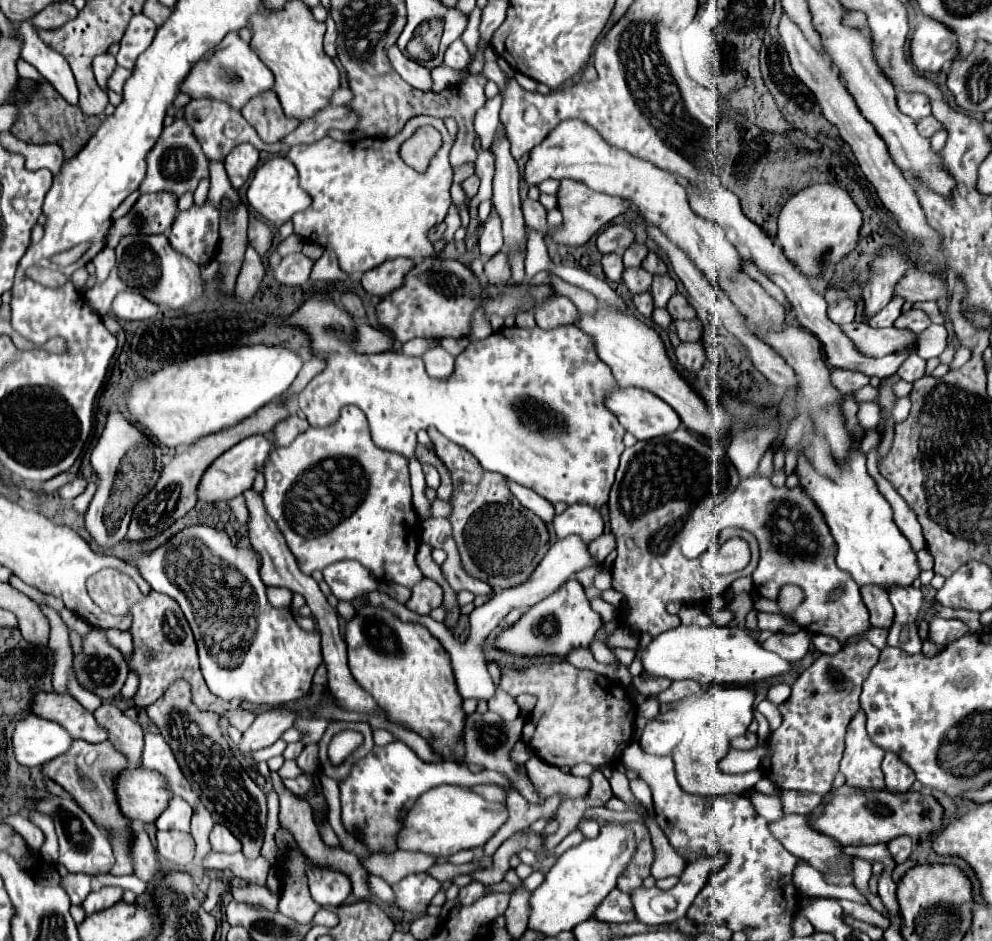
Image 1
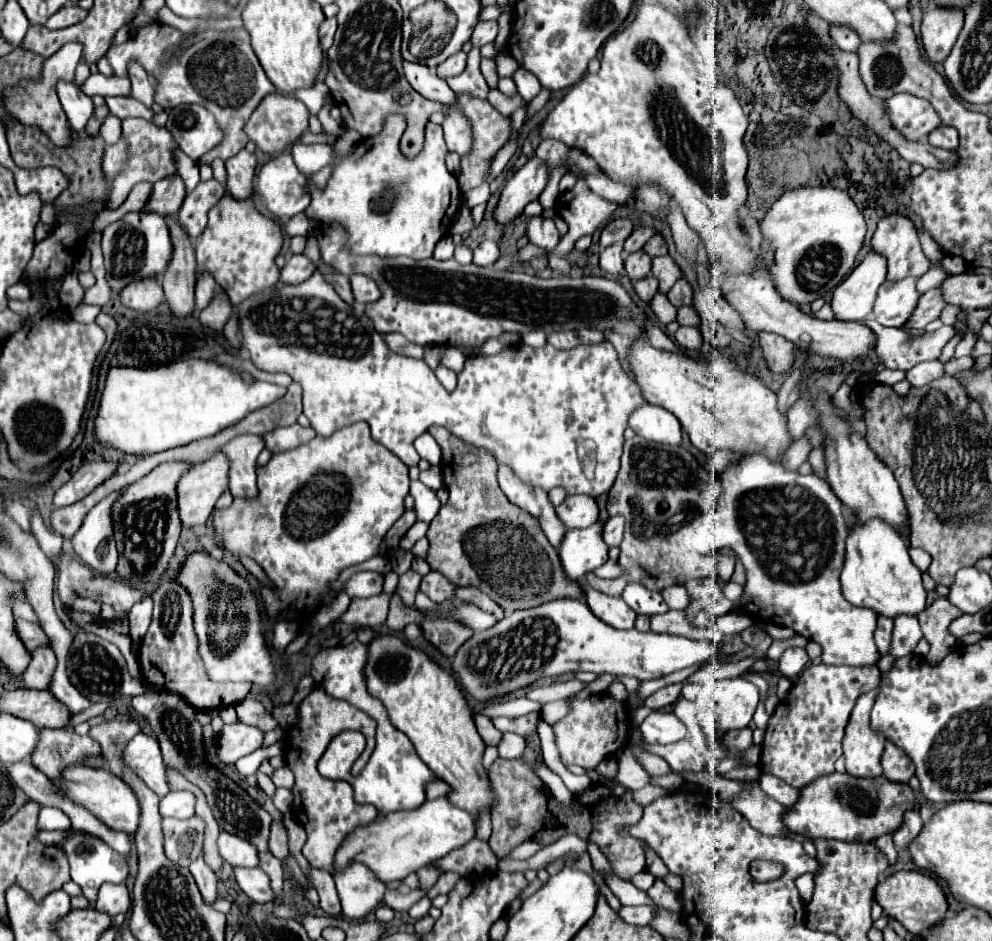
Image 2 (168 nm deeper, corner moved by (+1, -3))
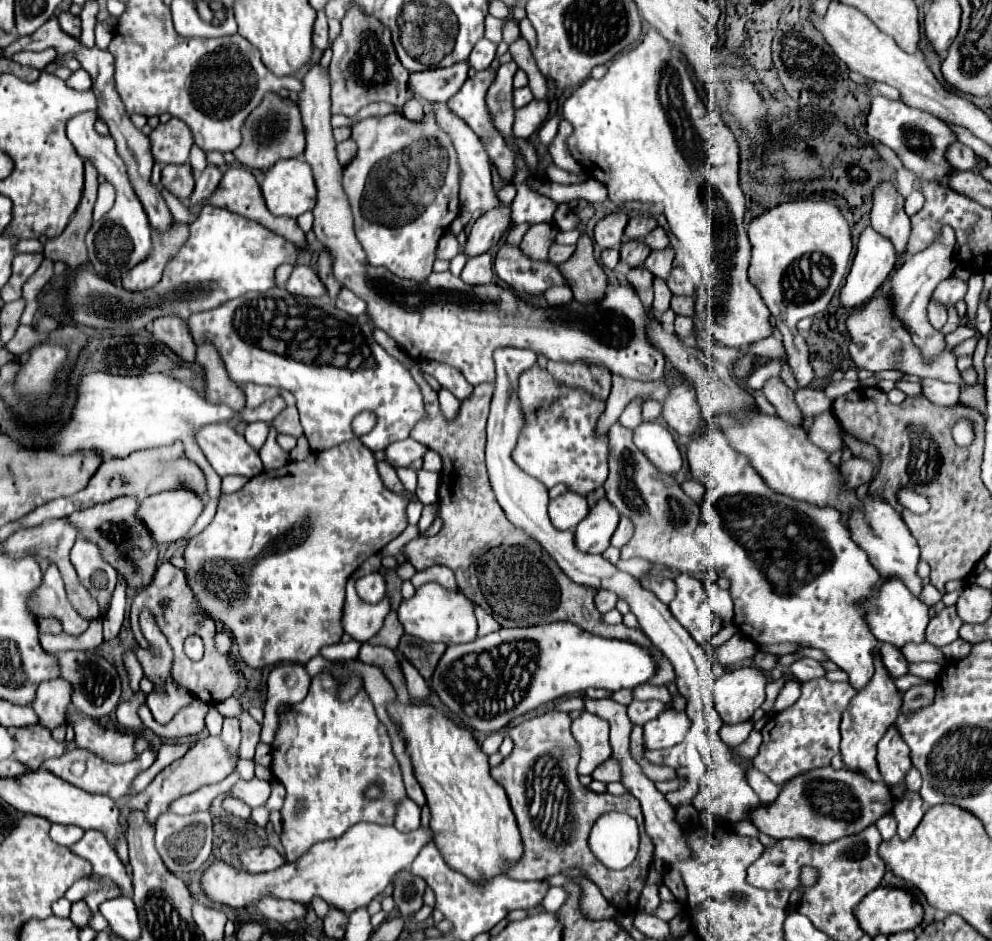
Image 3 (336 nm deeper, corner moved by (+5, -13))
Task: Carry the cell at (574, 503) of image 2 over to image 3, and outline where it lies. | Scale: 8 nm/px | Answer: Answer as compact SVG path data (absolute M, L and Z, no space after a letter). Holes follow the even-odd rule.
M566 492L554 500L550 500L548 514L552 524L558 530L572 530L578 526L580 520L586 518L588 514L588 504L586 498L574 492Z

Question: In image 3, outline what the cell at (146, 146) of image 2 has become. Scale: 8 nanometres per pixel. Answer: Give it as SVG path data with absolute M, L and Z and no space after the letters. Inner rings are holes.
M104 182L98 186L98 200L96 200L96 206L94 206L94 220L100 220L114 204L114 198L116 198L116 192L114 192L114 186Z

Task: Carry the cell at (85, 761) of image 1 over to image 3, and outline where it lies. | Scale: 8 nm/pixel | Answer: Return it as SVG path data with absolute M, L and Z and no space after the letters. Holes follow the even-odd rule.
M38 724L16 728L14 738L16 738L14 758L24 766L30 766L32 770L38 770L44 760L64 754L64 742L56 742L50 736L50 730Z

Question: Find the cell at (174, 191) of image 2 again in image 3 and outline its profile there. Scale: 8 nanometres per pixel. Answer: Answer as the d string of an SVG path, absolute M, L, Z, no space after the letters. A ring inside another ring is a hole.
M190 164L182 166L164 166L162 184L180 200L188 198L194 190L194 174Z

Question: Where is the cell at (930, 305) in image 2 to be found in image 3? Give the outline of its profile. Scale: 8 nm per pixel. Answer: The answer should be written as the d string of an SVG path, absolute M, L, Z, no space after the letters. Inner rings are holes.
M948 276L946 280L942 280L936 290L934 290L934 298L940 300L944 306L948 304L956 304L958 300L962 300L966 296L968 284L956 276Z

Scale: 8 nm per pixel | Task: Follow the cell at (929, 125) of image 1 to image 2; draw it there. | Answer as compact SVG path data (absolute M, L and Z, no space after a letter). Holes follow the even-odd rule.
M942 126L934 132L930 132L928 142L936 148L946 148L946 150L954 150L958 146L958 132L950 126Z

